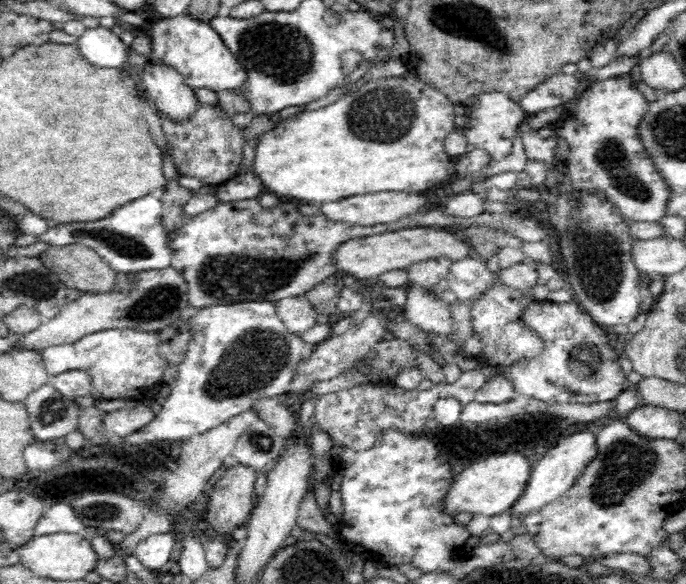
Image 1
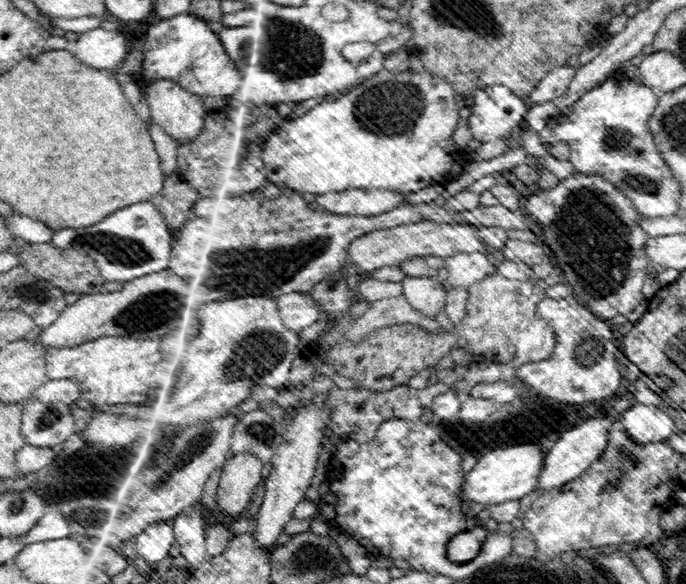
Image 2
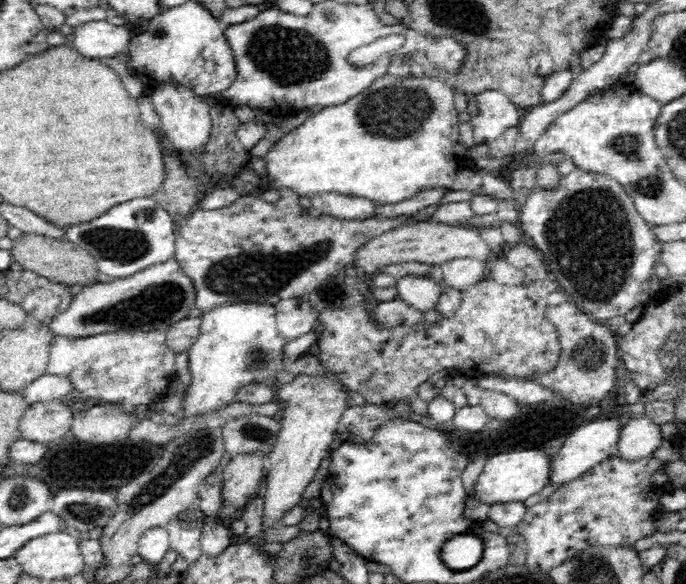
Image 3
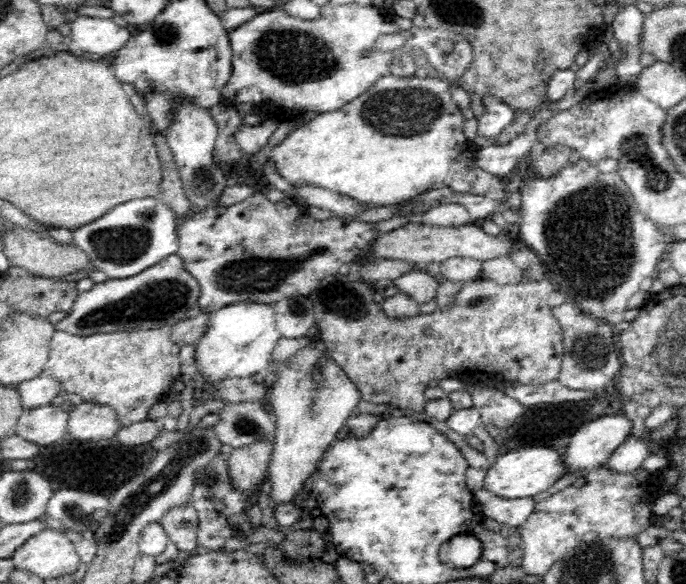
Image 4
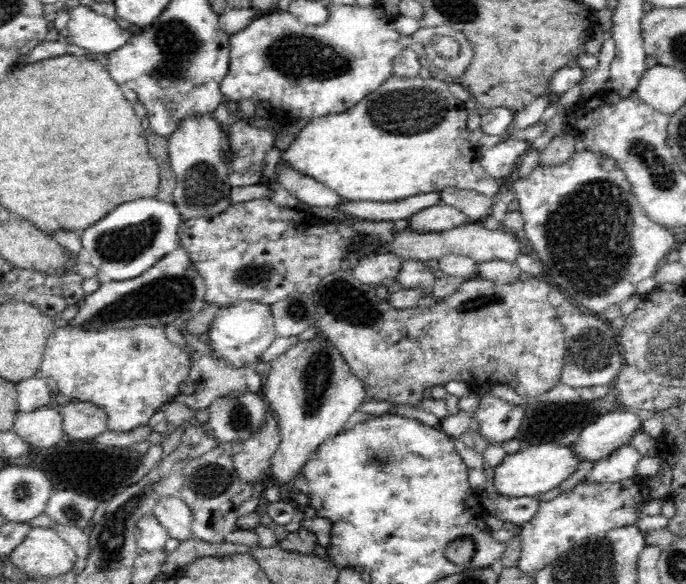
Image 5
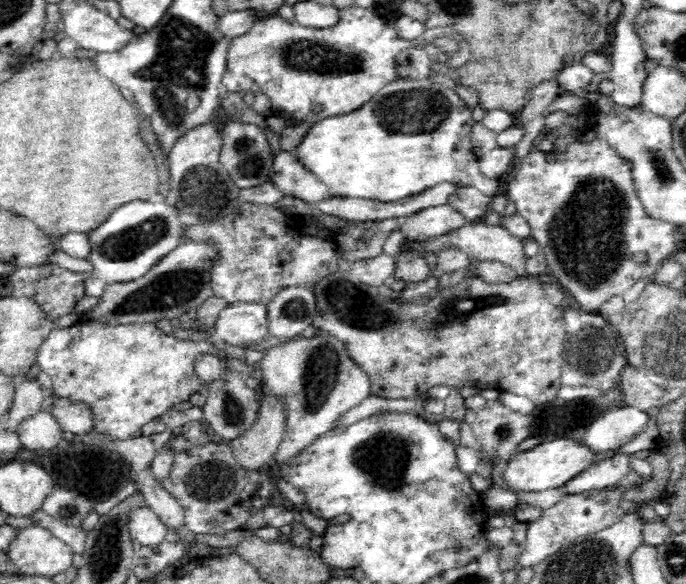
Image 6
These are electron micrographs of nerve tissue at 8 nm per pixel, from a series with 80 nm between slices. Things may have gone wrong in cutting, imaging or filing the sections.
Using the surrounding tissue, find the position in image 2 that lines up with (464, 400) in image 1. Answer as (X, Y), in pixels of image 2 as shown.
(466, 394)

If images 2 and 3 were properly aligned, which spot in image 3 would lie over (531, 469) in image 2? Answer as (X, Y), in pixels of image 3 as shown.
(529, 475)

